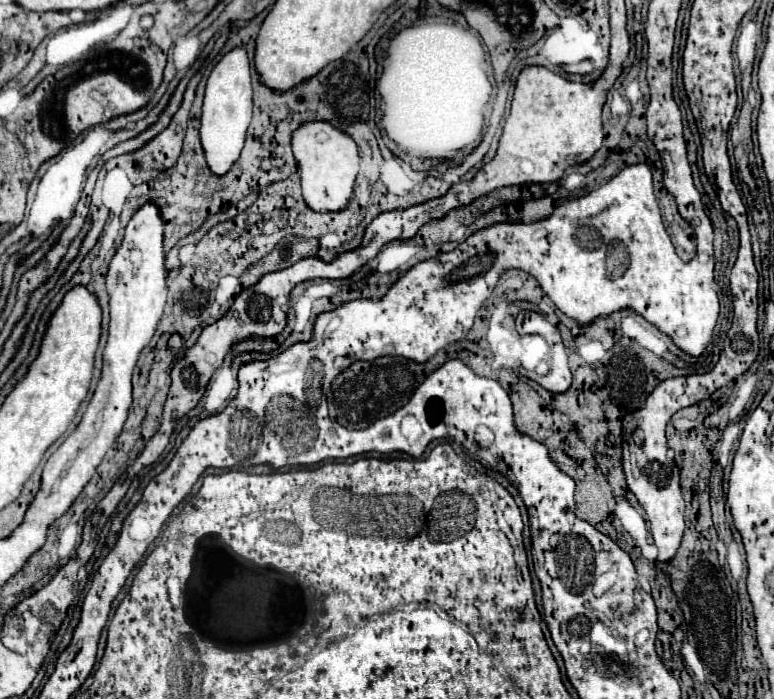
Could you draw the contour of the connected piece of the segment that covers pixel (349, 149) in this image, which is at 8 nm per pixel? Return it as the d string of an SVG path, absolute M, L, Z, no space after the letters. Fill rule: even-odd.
M309 121L293 131L293 155L301 173L301 187L307 205L315 211L335 213L345 209L351 199L355 175L359 169L357 145L345 131L327 121Z

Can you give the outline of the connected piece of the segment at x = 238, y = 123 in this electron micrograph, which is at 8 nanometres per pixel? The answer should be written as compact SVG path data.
M235 47L221 57L221 61L211 71L205 87L199 133L207 165L215 175L225 175L231 169L233 161L237 161L239 151L243 149L245 131L251 121L251 111L253 111L253 89L251 89L249 57L245 49Z

